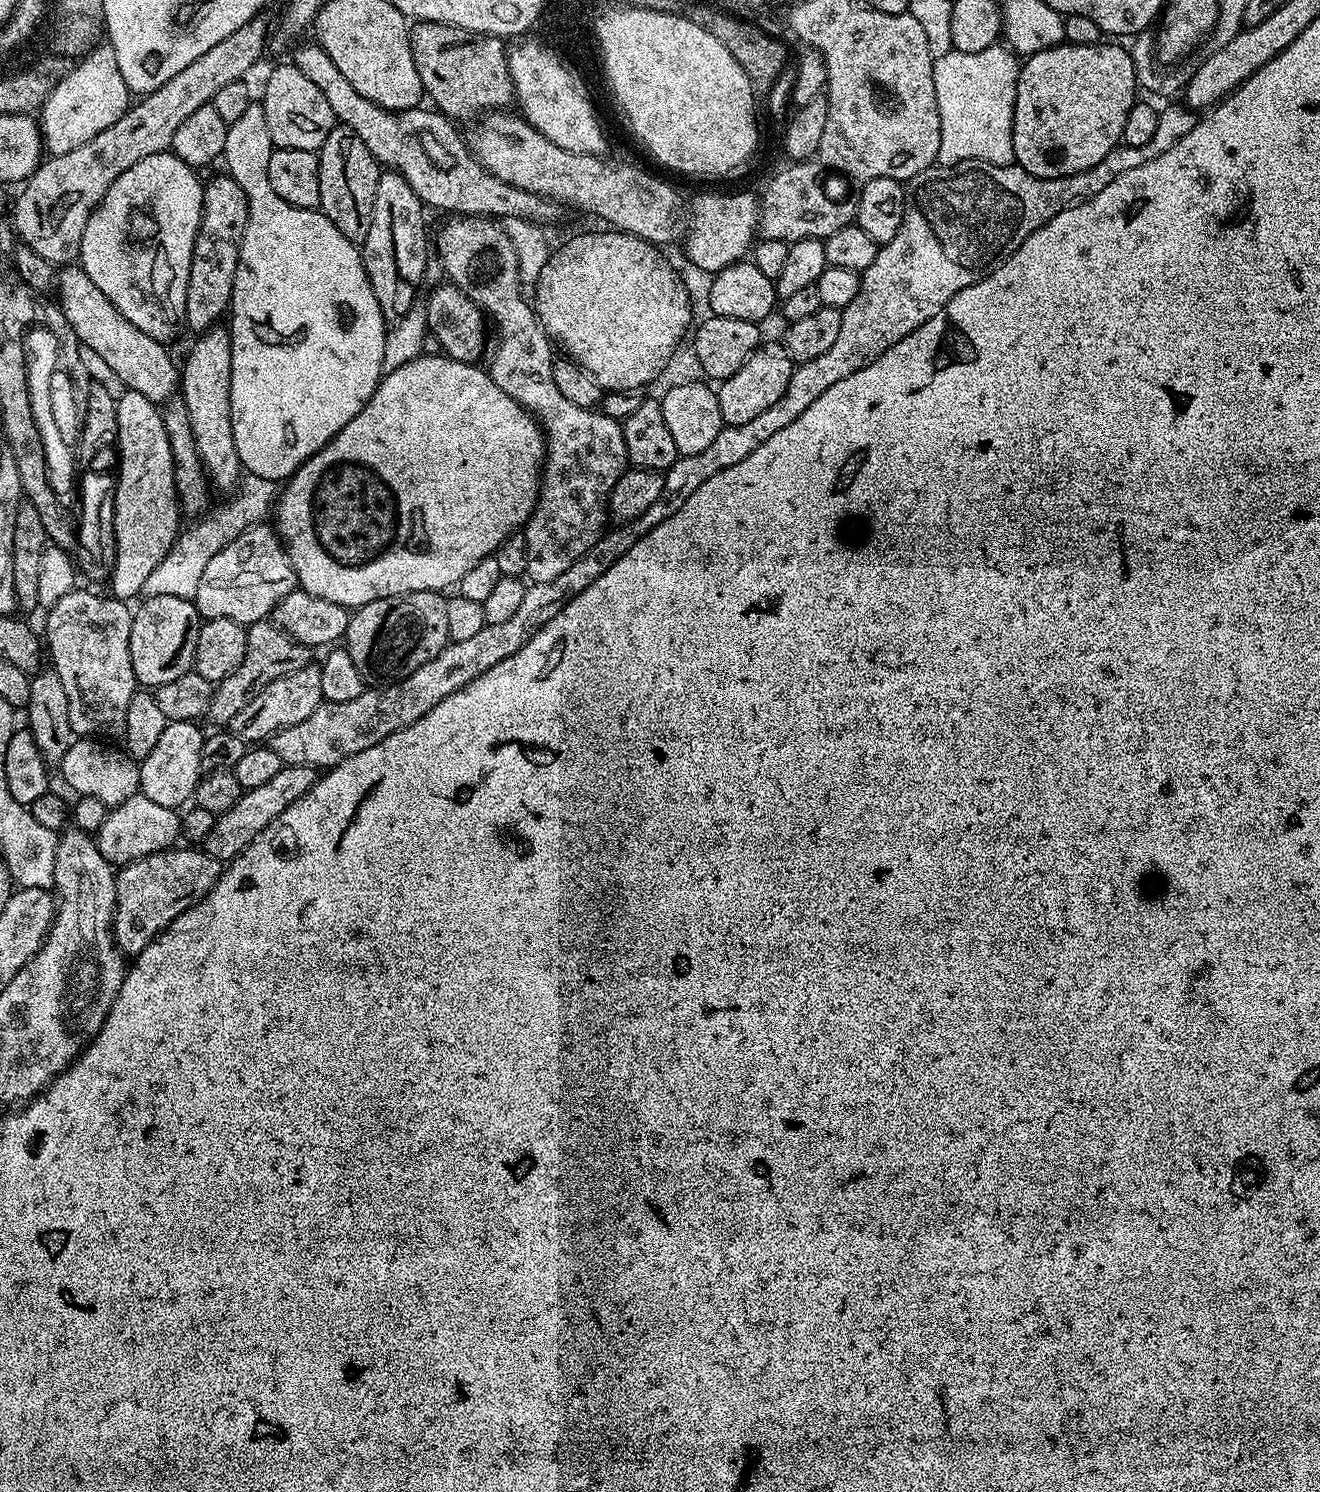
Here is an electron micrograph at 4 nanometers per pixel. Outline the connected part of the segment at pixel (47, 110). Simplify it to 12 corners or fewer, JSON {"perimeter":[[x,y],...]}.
{"perimeter":[[112,45],[61,75],[39,109],[53,156],[130,107]]}

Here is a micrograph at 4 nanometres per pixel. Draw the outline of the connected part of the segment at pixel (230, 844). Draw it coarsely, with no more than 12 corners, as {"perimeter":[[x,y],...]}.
{"perimeter":[[285,764],[217,815],[203,851],[230,862],[286,806],[317,769]]}

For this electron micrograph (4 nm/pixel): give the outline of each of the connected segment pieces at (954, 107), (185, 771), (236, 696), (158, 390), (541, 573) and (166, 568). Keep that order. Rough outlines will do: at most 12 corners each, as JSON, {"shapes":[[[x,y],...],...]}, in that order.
{"shapes":[[[995,43],[935,57],[939,163],[1015,164],[1021,65]],[[170,720],[139,761],[139,791],[180,810],[195,797],[206,735]],[[271,619],[249,624],[246,658],[215,685],[206,716],[235,716],[270,682],[314,660]],[[83,268],[58,276],[80,344],[127,391],[177,395],[169,349],[131,324]],[[503,223],[434,236],[445,277],[494,325],[488,377],[542,425],[527,579],[606,531],[629,467],[621,421],[562,398],[553,341]],[[248,474],[189,523],[144,596],[192,600],[214,554],[269,519],[278,484]]]}

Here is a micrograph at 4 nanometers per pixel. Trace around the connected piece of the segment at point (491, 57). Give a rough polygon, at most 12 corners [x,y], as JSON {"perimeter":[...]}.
{"perimeter":[[418,20],[410,54],[453,122],[513,103],[501,37]]}

